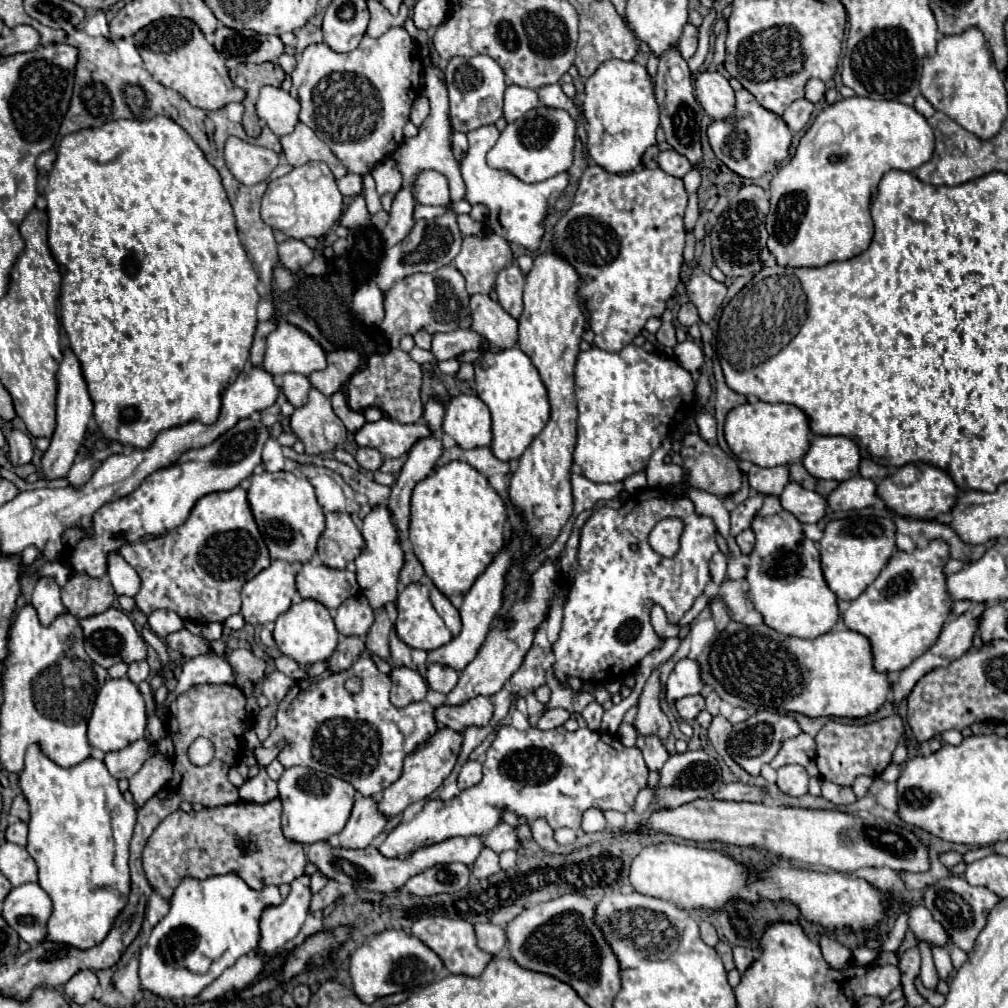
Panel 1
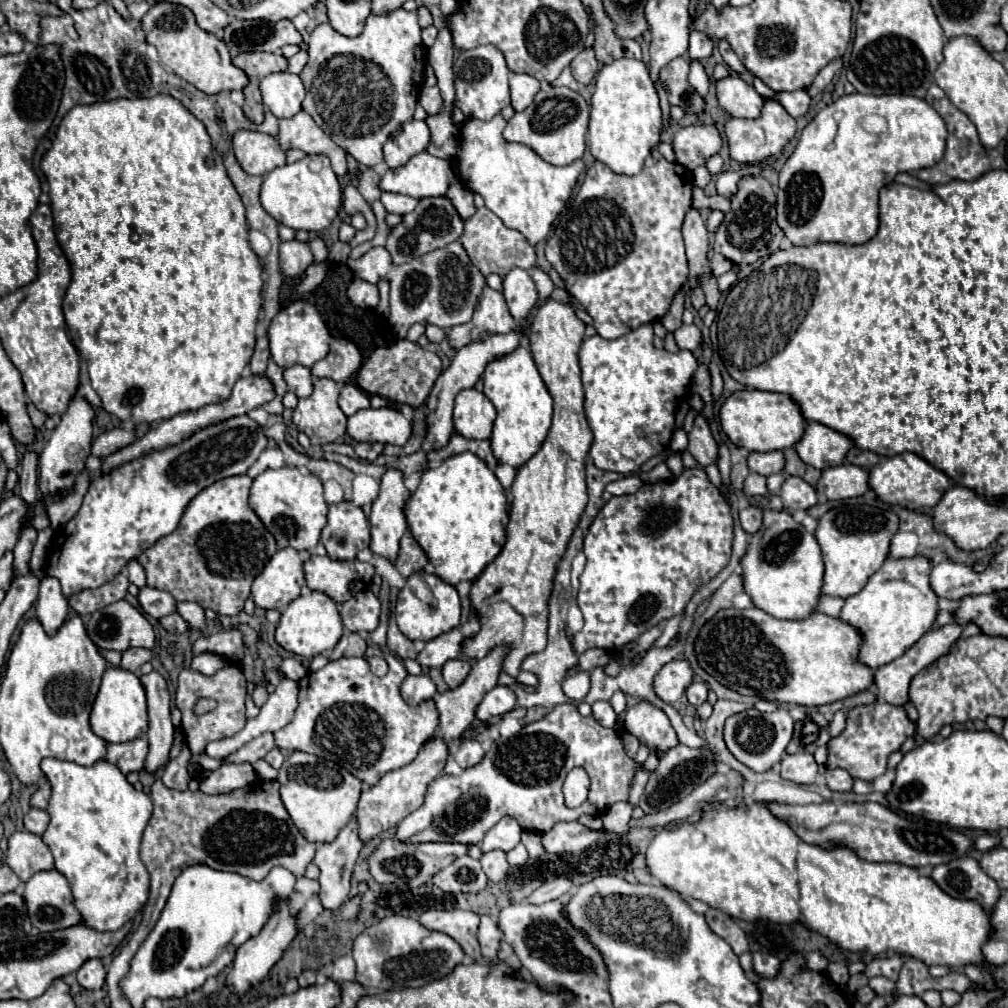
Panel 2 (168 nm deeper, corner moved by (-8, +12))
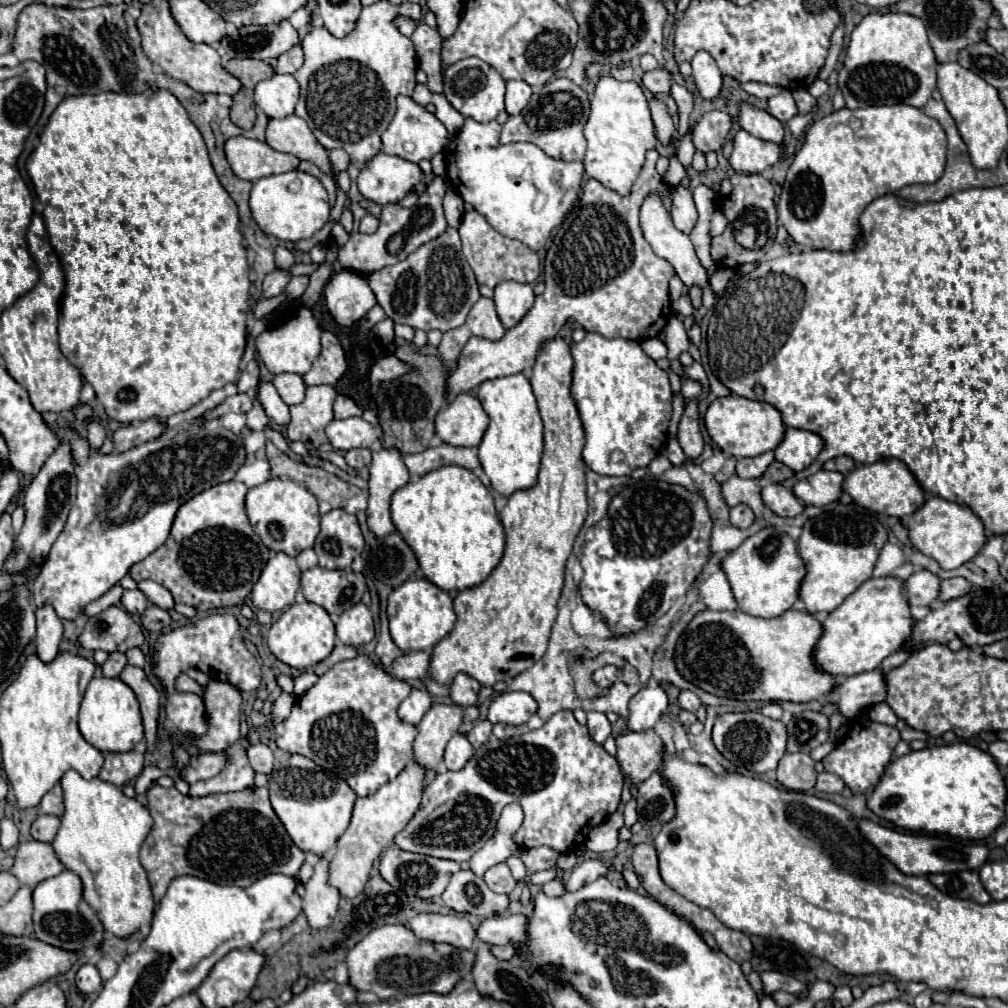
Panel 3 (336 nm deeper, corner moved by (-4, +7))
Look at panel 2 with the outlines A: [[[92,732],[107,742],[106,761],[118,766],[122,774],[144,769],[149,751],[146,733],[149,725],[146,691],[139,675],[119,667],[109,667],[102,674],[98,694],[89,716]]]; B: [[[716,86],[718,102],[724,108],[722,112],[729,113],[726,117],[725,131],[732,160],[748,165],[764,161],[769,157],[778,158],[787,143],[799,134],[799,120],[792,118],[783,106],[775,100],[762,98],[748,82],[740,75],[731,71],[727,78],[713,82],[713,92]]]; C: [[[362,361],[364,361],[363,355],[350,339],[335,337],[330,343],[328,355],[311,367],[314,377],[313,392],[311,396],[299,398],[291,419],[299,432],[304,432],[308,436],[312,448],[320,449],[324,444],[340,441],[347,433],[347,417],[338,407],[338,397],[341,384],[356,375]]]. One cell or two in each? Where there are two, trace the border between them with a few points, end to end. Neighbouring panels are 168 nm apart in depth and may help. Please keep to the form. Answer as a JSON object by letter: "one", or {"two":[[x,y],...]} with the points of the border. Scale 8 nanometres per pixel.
{"A":{"two":[[145,736],[139,736],[130,741],[107,743]]},"B":{"two":[[765,99],[759,116],[754,119],[730,116]]},"C":{"two":[[314,377],[328,377],[340,384]]}}

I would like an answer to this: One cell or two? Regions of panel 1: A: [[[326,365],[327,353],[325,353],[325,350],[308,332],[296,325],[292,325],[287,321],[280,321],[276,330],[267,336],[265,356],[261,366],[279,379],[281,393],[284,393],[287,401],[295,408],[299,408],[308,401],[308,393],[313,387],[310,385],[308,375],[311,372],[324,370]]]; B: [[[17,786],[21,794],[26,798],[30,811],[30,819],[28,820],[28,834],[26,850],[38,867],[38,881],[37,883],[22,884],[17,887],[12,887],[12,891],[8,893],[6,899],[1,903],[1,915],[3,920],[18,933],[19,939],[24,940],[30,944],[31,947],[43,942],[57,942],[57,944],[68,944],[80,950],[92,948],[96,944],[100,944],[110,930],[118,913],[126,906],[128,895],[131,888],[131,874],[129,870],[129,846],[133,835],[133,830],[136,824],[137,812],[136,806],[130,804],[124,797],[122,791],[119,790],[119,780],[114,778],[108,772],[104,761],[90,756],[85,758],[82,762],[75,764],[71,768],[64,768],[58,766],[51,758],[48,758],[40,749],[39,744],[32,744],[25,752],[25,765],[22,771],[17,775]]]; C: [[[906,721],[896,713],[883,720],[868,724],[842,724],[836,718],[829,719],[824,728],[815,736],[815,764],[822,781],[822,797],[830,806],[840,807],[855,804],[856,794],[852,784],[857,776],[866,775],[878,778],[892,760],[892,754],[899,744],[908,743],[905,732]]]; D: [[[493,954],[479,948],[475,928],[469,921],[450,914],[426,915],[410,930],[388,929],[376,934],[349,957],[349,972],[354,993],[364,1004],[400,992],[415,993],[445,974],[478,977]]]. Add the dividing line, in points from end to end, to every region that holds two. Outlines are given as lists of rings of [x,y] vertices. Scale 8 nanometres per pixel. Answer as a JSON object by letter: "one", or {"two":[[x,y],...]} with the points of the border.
{"A":{"two":[[307,376],[302,373],[288,372],[279,379]]},"B":{"two":[[37,882],[50,901],[50,913],[46,920],[43,941]]},"C":{"two":[[822,779],[836,783],[849,787]]},"D":{"two":[[409,931],[423,941],[437,955],[446,973]]}}

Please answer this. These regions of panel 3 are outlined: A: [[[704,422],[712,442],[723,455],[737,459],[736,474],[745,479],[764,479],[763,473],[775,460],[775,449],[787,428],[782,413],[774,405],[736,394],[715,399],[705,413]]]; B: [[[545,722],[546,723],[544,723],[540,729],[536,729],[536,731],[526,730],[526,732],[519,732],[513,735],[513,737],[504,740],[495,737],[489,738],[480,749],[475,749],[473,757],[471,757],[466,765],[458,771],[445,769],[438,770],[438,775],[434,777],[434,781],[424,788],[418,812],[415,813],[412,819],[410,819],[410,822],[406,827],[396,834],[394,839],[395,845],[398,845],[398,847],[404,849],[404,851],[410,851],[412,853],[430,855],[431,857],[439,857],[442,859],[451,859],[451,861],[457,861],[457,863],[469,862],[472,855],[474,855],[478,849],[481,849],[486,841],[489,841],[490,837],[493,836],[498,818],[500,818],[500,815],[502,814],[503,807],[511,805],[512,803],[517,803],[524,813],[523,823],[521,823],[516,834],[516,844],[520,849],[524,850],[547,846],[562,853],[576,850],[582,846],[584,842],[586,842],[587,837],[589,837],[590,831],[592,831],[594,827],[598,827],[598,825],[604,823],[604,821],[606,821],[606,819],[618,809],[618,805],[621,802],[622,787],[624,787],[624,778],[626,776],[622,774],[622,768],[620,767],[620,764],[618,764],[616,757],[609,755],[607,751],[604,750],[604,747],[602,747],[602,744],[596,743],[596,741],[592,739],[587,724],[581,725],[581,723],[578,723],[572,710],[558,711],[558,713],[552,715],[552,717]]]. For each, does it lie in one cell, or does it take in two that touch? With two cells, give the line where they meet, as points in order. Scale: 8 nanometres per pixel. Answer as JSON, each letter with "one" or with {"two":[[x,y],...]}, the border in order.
{"A":{"two":[[774,450],[767,450],[756,456],[740,457],[737,460]]},"B":"one"}

